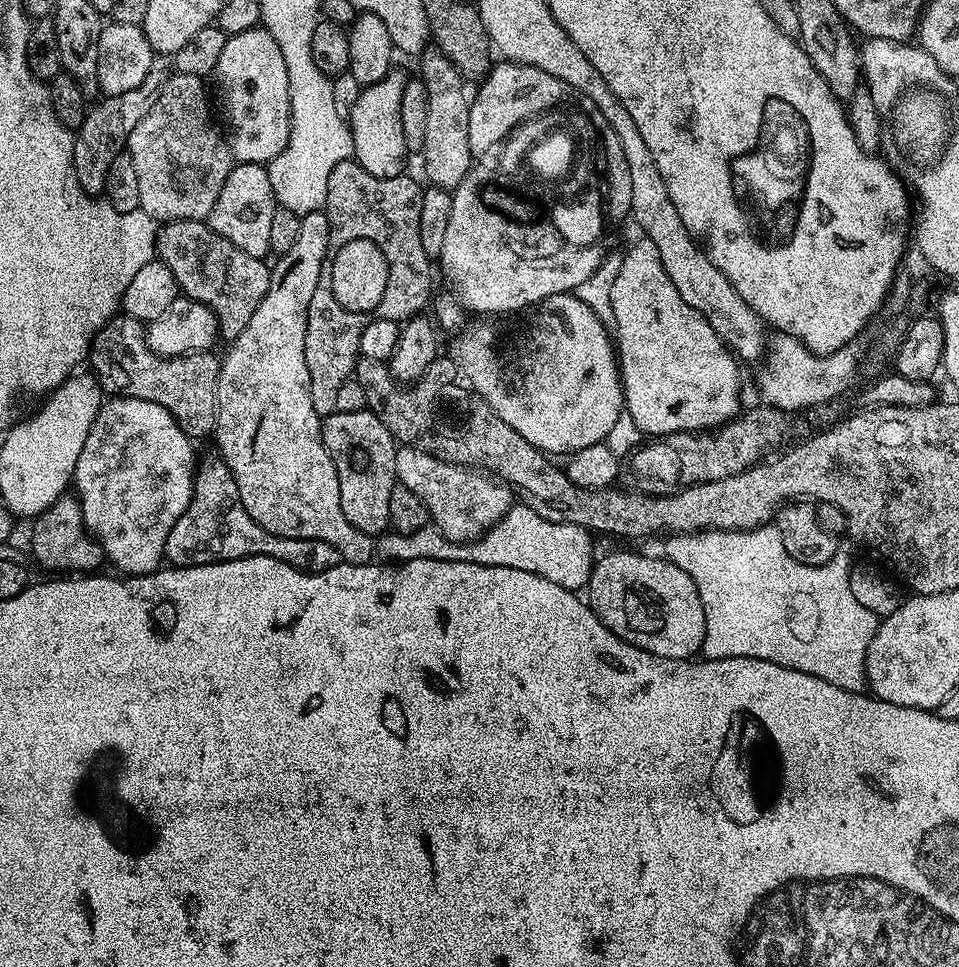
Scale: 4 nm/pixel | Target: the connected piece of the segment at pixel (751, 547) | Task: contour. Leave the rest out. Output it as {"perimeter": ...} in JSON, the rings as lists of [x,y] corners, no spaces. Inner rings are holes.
{"perimeter":[[[775,523],[763,524],[760,528],[750,528],[739,532],[727,532],[713,528],[702,532],[681,532],[667,537],[668,552],[666,559],[678,570],[686,570],[690,578],[694,578],[694,586],[698,586],[698,598],[702,598],[702,610],[706,614],[706,634],[700,647],[703,659],[721,660],[722,658],[762,658],[766,662],[774,662],[778,666],[786,666],[790,670],[798,670],[802,674],[814,674],[814,678],[822,678],[822,682],[830,682],[847,692],[864,692],[866,677],[864,675],[864,655],[868,652],[870,642],[876,633],[878,618],[858,598],[854,598],[854,590],[850,586],[850,574],[854,560],[848,557],[844,546],[837,547],[834,558],[822,566],[810,566],[790,558],[786,554],[786,546],[782,546],[782,534]]]}

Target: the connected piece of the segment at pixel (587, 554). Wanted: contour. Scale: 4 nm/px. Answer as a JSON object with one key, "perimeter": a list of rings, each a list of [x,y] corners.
{"perimeter":[[[522,502],[513,503],[511,510],[502,517],[490,530],[486,530],[477,540],[470,540],[466,544],[454,544],[450,538],[446,538],[434,526],[414,530],[414,534],[402,534],[400,532],[387,531],[375,541],[376,556],[384,562],[403,562],[405,560],[461,560],[478,566],[510,566],[510,570],[526,570],[530,574],[538,574],[538,578],[547,578],[549,582],[556,583],[566,590],[579,593],[587,589],[588,579],[592,573],[594,555],[592,556],[593,533],[582,526],[570,526],[550,522],[542,518],[530,506]]]}

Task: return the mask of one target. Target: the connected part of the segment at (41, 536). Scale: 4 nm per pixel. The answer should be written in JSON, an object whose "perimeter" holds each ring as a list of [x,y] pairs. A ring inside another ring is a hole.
{"perimeter":[[[65,494],[52,503],[47,510],[31,521],[32,524],[32,556],[44,568],[49,568],[52,574],[92,574],[101,563],[105,563],[104,547],[100,545],[82,518],[82,506],[75,495]]]}

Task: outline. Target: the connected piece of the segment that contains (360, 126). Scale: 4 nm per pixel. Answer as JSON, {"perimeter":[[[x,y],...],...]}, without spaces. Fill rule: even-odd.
{"perimeter":[[[392,70],[381,81],[361,87],[358,100],[347,118],[354,142],[352,155],[362,170],[370,170],[374,178],[394,178],[405,171],[404,156],[408,152],[402,138],[402,90],[405,79],[405,73]]]}

